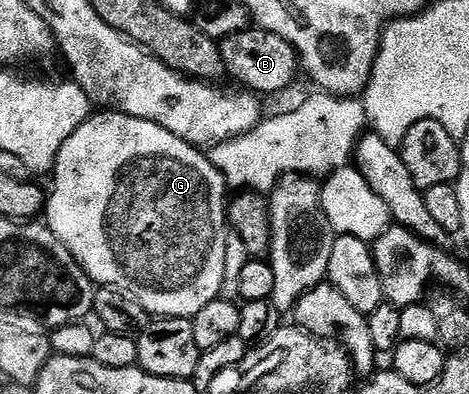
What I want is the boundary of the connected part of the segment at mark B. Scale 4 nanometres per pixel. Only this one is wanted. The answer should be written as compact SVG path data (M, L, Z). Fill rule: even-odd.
M248 28L237 31L219 42L219 51L226 77L231 77L235 81L232 83L259 96L281 93L298 74L301 74L298 52L284 38L268 30Z

